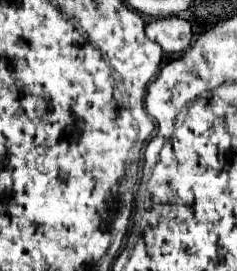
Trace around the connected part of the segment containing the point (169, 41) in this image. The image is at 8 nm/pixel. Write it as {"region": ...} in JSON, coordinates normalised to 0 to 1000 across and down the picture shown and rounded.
{"region":[[[705,59],[705,66],[654,66],[612,96],[612,125],[662,155],[688,192],[747,199],[789,185],[814,125],[789,74],[755,59]]]}

